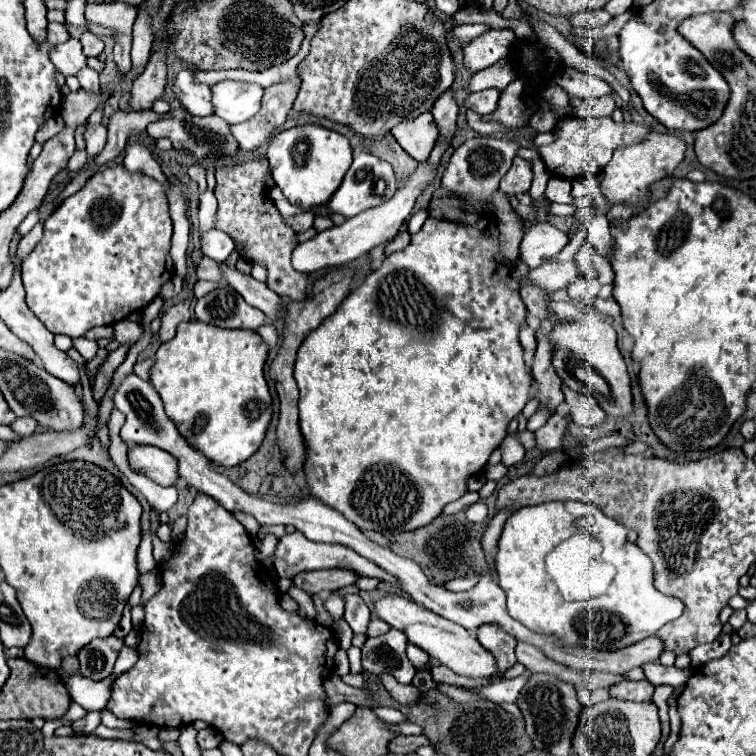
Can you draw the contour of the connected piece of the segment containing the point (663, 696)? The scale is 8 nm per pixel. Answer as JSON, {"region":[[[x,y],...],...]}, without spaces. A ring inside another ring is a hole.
{"region":[[[660,686],[660,688],[656,688],[656,692],[654,692],[654,704],[658,706],[658,710],[660,710],[660,722],[662,722],[662,738],[666,740],[668,738],[668,734],[670,734],[670,724],[668,724],[668,706],[666,706],[666,700],[668,700],[668,696],[674,692],[674,688],[670,688],[670,686]]]}

